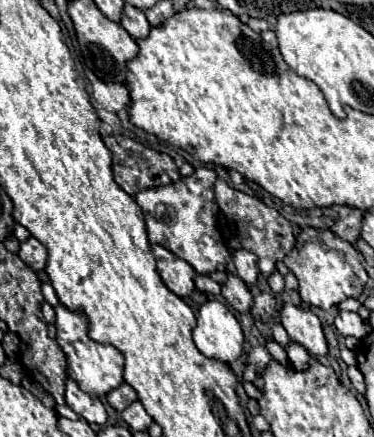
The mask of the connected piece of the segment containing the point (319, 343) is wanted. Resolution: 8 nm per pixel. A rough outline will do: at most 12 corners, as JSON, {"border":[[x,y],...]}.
{"border":[[287,302],[279,320],[313,356],[327,354],[321,320]]}

